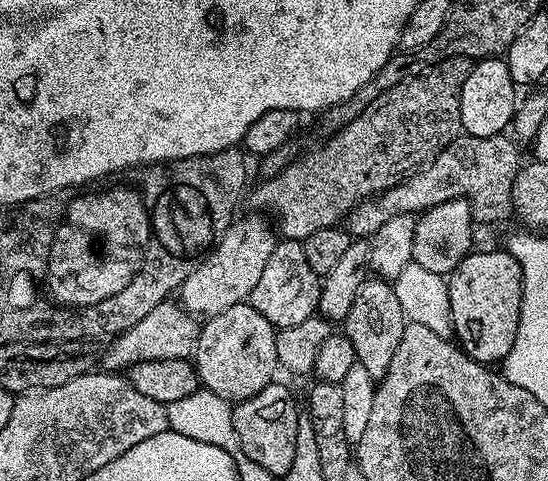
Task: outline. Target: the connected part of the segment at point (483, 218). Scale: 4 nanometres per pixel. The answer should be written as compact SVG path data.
M460 133L424 169L409 179L358 204L348 216L348 230L354 237L372 237L388 217L421 213L444 201L469 198L475 224L502 223L514 215L512 187L520 170L518 147L509 134L472 137Z

